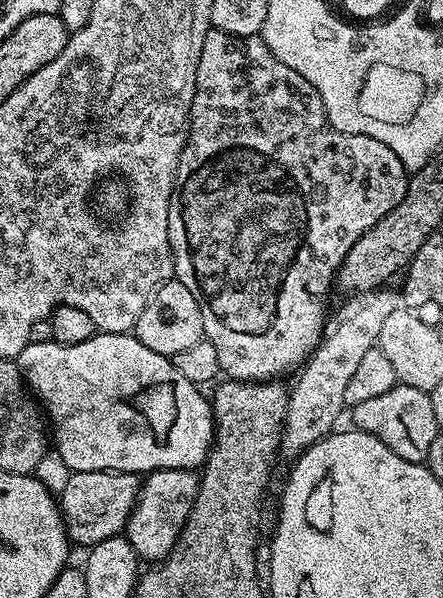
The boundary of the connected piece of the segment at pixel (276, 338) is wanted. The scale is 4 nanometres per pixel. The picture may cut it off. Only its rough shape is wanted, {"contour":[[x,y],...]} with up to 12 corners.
{"contour":[[207,32],[174,278],[227,379],[327,329],[404,200],[261,36]]}

